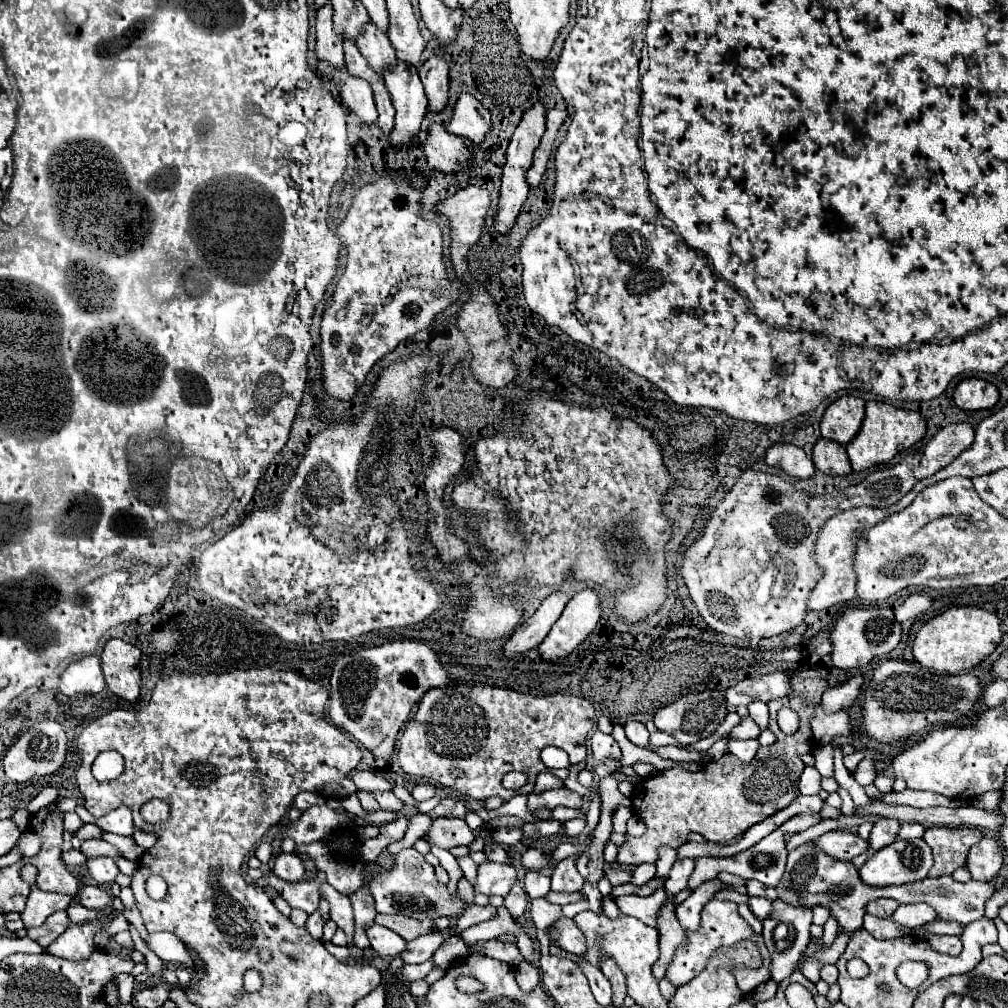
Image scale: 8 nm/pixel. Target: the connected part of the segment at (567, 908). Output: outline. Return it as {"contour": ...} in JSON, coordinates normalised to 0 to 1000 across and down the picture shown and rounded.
{"contour":[[[577,893],[571,896],[564,896],[558,900],[558,908],[563,911],[568,911],[571,907],[584,903],[582,893]]]}

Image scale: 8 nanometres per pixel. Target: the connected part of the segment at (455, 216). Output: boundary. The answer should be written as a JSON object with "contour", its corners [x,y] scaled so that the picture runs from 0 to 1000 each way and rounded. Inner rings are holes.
{"contour":[[[470,184],[452,189],[448,195],[444,195],[444,197],[440,197],[433,203],[433,209],[446,219],[446,239],[448,239],[446,241],[446,259],[448,259],[448,265],[450,265],[452,273],[466,273],[464,263],[462,263],[462,253],[464,253],[466,245],[476,237],[478,219],[480,219],[480,213],[484,209],[484,205],[486,205],[484,188],[470,186]]]}

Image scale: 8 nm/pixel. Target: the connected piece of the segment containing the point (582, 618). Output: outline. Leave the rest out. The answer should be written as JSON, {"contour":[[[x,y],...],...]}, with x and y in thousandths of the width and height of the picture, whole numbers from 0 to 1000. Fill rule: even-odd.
{"contour":[[[577,584],[560,602],[556,614],[550,618],[534,646],[538,656],[554,658],[565,650],[593,620],[595,616],[593,586]]]}

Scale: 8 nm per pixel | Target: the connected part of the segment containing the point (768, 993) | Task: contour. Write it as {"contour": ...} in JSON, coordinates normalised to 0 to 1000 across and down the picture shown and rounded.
{"contour":[[[766,971],[760,973],[760,975],[756,975],[750,981],[750,993],[762,993],[762,991],[766,991],[770,987],[770,981],[772,981],[772,977]]]}

